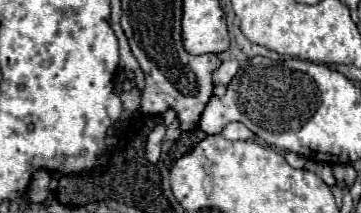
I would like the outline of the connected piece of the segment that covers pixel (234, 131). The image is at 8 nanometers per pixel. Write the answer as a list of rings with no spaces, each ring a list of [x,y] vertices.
[[[230,122],[230,124],[226,124],[220,134],[222,134],[226,140],[248,140],[248,138],[254,136],[254,134],[252,134],[244,124],[240,124],[240,122]]]

